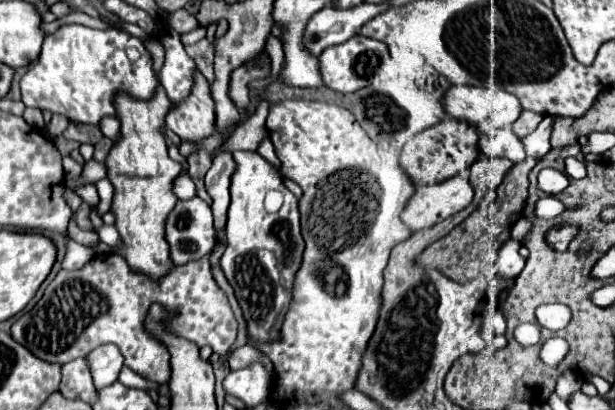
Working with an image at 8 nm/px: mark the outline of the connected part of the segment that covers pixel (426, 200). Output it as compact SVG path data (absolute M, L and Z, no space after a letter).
M466 175L446 179L436 185L416 187L416 193L404 207L402 221L412 231L432 227L446 217L462 211L474 197L474 189Z

